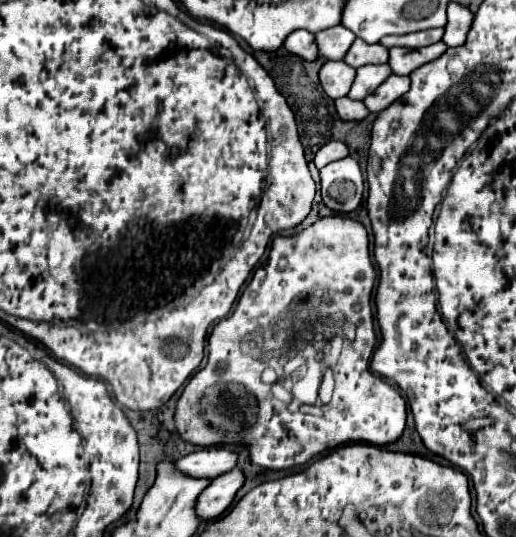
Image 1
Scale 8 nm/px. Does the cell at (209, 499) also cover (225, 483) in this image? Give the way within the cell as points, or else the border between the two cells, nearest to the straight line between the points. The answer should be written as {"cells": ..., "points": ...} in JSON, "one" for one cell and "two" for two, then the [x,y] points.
{"cells":"one","points":[[218,488]]}

